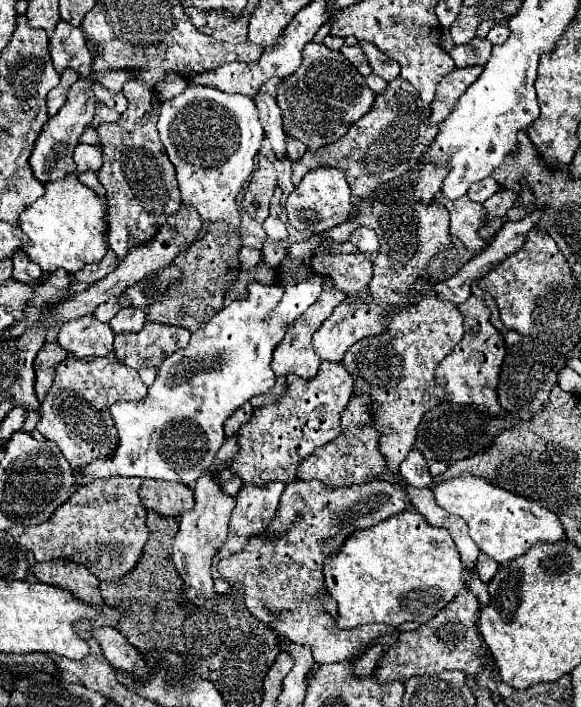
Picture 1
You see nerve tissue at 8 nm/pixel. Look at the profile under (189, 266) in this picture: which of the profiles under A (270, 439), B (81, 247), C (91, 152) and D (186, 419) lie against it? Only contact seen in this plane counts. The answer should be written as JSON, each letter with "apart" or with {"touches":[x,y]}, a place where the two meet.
{"A":"apart","B":"apart","C":"apart","D":{"touches":[207,320]}}

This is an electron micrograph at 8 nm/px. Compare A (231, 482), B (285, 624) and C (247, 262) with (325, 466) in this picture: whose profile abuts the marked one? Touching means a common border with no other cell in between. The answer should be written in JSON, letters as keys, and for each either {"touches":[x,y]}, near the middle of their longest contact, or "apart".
{"A":"apart","B":{"touches":[338,487]},"C":"apart"}

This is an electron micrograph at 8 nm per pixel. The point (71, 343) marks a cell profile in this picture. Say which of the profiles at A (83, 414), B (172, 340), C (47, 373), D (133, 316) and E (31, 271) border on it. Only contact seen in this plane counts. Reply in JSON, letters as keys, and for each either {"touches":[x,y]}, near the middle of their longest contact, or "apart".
{"A":{"touches":[91,355]},"B":{"touches":[112,344]},"C":{"touches":[63,348]},"D":{"touches":[110,329]},"E":"apart"}

